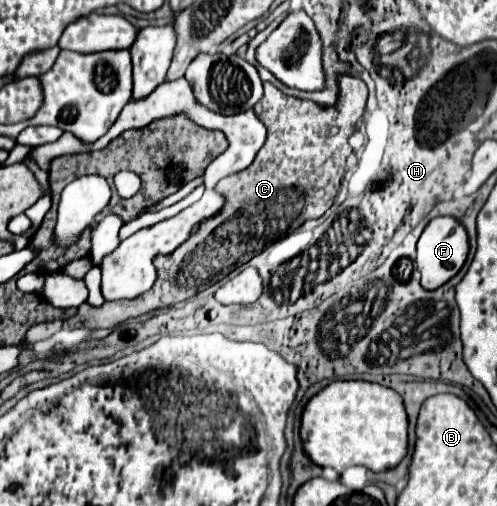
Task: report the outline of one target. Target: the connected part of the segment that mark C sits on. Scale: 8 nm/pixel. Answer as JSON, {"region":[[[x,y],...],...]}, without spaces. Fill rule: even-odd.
{"region":[[[340,76],[338,82],[340,100],[334,108],[320,108],[310,100],[286,98],[278,88],[266,82],[264,96],[254,106],[268,130],[266,144],[246,170],[218,182],[218,192],[226,196],[226,204],[220,214],[202,222],[190,240],[184,242],[174,254],[156,258],[158,278],[148,292],[134,300],[104,302],[100,308],[82,304],[76,314],[78,324],[88,328],[114,328],[128,318],[188,300],[202,288],[222,280],[222,272],[226,278],[234,268],[238,268],[238,258],[242,266],[260,254],[270,240],[280,240],[278,236],[284,238],[306,220],[324,216],[334,204],[344,178],[346,160],[352,154],[348,138],[356,130],[368,98],[368,88],[360,78]]]}

